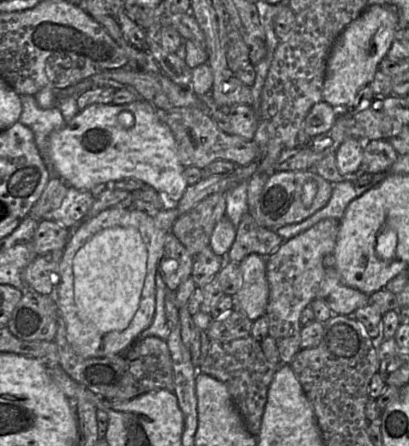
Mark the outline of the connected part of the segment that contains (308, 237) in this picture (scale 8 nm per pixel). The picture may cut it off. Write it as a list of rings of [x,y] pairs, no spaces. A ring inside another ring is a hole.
[[[327,218],[283,243],[266,257],[266,276],[269,299],[266,316],[269,320],[268,334],[275,339],[281,363],[290,364],[301,350],[300,317],[305,307],[315,299],[324,277],[323,258],[332,254],[339,230],[339,221]]]

